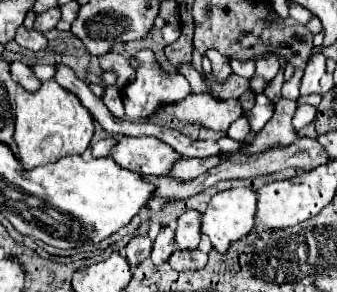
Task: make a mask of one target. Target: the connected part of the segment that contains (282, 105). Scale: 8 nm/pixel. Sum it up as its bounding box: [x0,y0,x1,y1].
[238,99,296,153]

